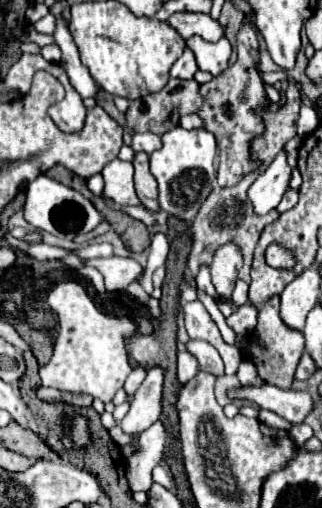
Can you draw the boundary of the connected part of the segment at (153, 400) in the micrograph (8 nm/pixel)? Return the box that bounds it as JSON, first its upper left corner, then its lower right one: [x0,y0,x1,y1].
[120,368,162,456]

